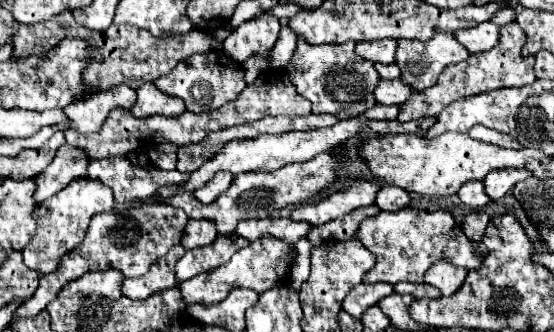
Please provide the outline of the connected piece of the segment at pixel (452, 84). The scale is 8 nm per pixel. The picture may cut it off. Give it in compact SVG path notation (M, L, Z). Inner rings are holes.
M516 22L504 26L500 30L498 44L492 50L480 52L480 54L470 54L468 60L458 62L458 64L450 64L448 68L444 68L444 72L440 74L440 80L432 88L424 90L424 92L414 92L408 98L408 102L402 104L398 120L408 122L408 120L422 118L422 116L438 116L454 100L476 96L476 94L482 94L482 92L488 92L488 90L498 90L500 86L502 88L512 88L512 86L532 84L536 80L534 56L522 58L520 50L522 50L524 42L526 42L526 36Z

